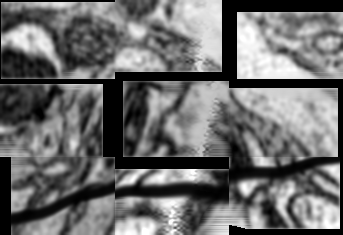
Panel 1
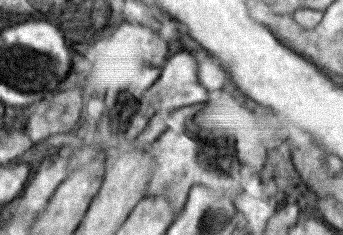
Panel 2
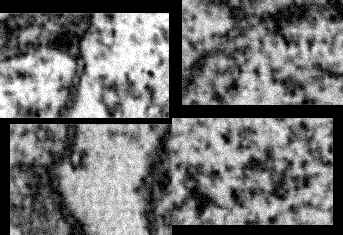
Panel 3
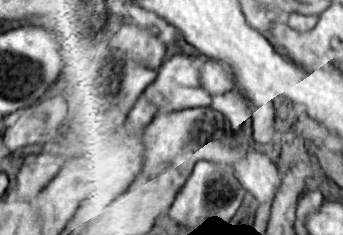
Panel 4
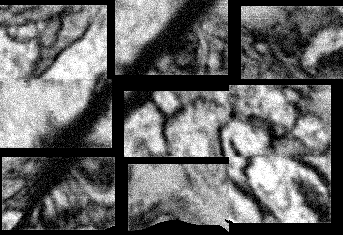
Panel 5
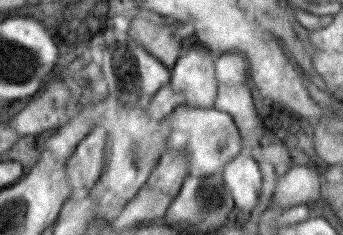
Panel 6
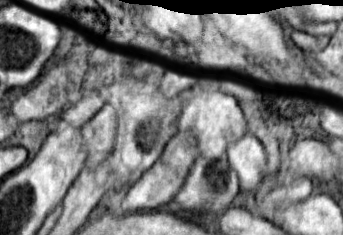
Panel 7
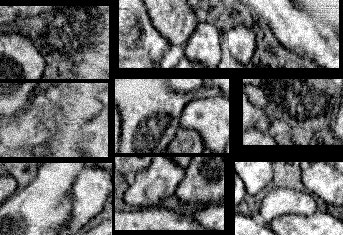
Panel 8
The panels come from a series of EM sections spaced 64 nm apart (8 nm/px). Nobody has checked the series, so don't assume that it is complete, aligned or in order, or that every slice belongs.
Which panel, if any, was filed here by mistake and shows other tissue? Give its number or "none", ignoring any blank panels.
3

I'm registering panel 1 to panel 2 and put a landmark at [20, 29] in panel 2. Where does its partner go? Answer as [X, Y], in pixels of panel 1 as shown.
[9, 30]

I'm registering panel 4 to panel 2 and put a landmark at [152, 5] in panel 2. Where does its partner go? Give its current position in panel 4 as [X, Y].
[150, 9]

